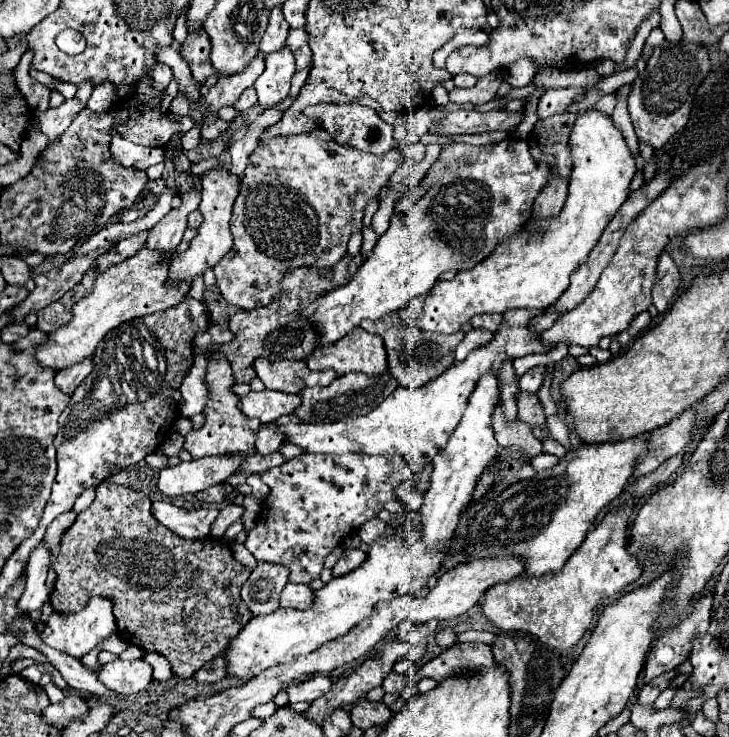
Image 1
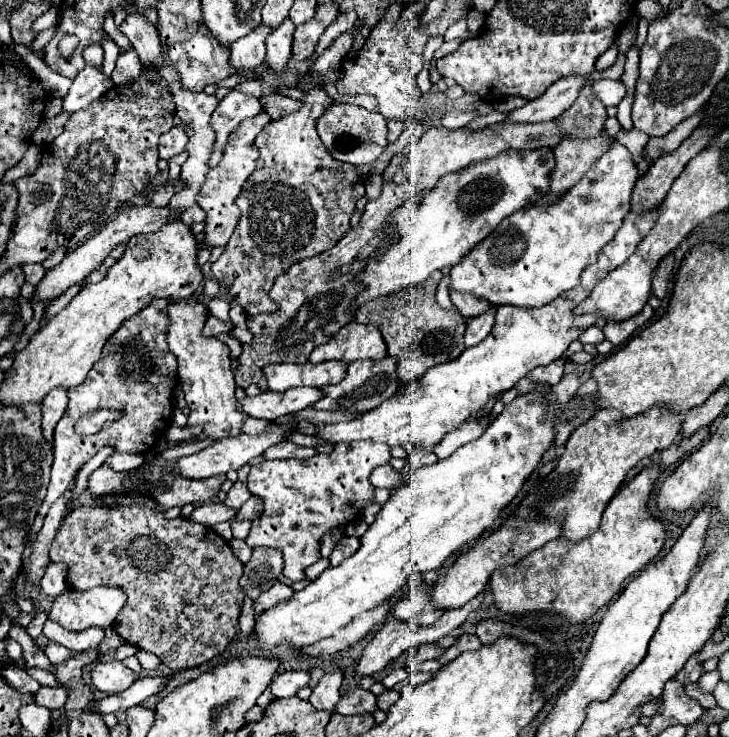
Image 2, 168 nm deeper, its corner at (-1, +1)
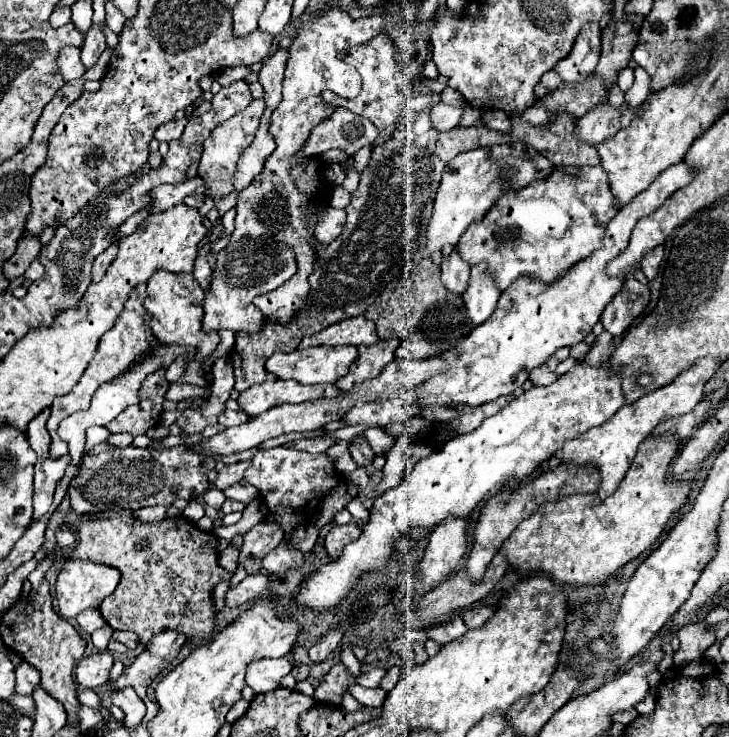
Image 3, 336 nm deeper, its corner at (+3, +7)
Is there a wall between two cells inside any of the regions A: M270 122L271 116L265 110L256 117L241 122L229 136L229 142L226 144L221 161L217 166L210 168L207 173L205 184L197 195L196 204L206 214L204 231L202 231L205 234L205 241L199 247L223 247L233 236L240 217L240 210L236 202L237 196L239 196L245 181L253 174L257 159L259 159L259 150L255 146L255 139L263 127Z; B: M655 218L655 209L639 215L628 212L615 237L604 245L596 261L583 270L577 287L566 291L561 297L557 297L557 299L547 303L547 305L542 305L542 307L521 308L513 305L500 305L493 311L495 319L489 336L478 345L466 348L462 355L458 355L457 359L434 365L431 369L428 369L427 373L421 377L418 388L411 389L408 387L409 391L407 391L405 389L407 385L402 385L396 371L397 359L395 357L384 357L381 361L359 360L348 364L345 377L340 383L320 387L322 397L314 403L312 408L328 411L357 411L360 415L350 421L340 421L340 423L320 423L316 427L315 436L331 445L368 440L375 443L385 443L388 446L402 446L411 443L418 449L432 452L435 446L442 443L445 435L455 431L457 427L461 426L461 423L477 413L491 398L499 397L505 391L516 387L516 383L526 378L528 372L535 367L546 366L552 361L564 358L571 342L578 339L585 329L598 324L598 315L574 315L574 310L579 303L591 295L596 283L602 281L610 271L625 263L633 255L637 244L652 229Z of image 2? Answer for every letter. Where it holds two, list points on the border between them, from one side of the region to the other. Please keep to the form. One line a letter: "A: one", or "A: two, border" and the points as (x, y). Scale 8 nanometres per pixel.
A: one
B: two, border (401, 384), (391, 396), (360, 414)

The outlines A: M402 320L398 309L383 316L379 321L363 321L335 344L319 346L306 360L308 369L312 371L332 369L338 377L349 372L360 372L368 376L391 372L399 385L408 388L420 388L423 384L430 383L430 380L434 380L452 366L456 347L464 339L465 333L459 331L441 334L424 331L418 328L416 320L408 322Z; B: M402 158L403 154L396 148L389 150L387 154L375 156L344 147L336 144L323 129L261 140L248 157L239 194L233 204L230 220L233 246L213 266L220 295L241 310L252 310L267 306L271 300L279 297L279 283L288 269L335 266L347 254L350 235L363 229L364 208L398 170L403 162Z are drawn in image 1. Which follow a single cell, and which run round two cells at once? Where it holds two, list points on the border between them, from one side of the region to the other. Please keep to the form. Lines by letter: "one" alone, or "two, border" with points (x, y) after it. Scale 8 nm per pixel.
A: two, border (359, 326), (368, 332), (377, 334), (381, 338), (386, 354), (387, 371)
B: one

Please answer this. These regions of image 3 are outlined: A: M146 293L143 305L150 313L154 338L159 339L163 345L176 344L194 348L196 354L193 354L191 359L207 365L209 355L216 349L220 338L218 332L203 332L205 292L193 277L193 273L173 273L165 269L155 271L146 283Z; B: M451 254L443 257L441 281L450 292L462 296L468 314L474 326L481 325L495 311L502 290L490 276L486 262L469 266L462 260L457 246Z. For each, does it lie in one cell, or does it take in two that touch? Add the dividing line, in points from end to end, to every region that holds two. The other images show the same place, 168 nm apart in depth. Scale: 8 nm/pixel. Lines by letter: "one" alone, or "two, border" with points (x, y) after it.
A: one
B: two, border (470, 266), (467, 287), (461, 293), (462, 295)

